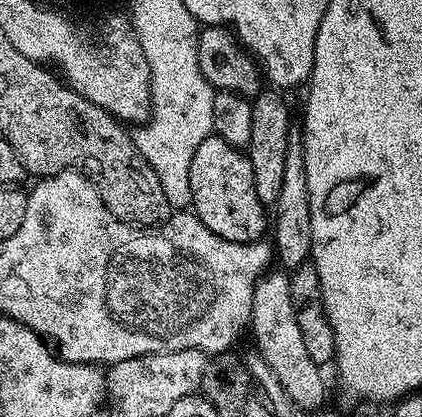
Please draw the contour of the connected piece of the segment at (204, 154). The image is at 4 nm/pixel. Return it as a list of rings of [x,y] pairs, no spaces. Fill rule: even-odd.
[[[217,136],[202,140],[194,160],[190,160],[190,192],[191,209],[218,236],[235,242],[255,242],[265,237],[266,206],[254,192],[254,168],[241,147],[231,146]]]

